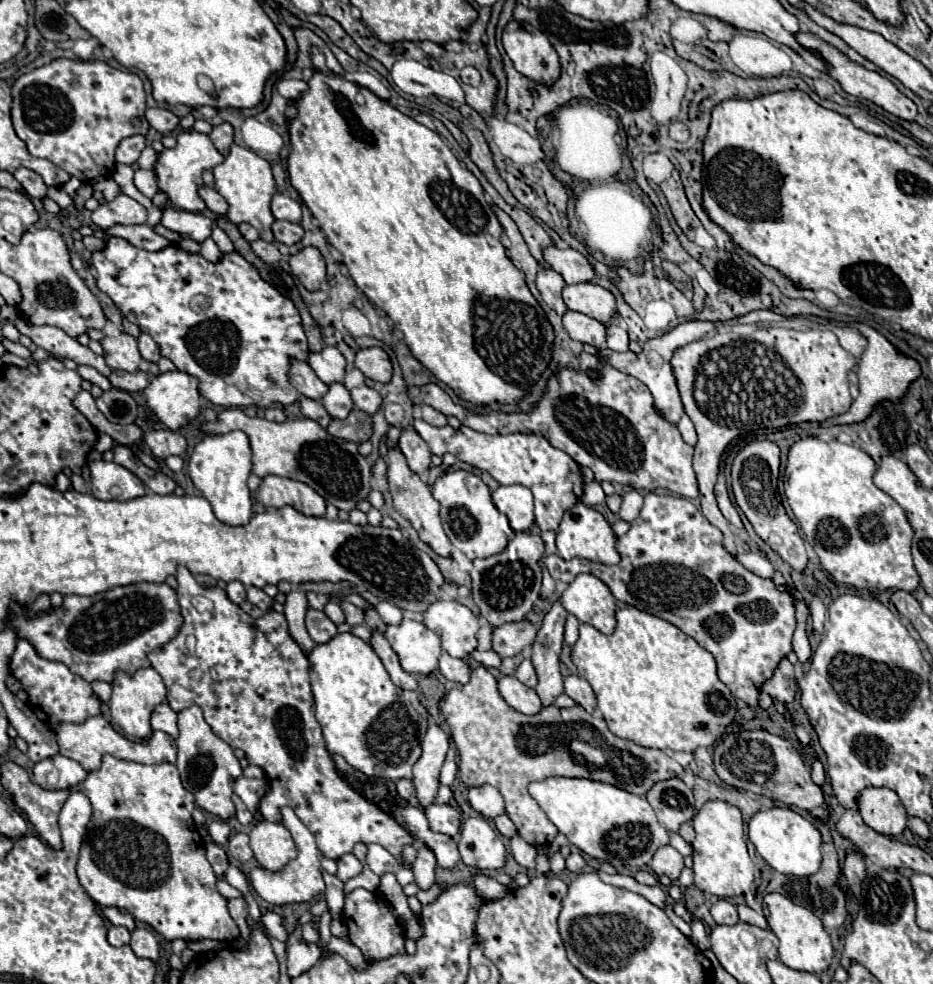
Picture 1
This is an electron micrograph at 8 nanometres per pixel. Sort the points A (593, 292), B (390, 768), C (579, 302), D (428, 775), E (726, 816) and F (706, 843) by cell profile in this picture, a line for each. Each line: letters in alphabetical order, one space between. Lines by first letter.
A C
B
D
E F

